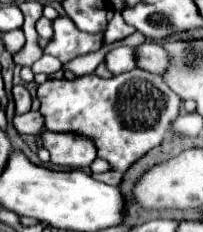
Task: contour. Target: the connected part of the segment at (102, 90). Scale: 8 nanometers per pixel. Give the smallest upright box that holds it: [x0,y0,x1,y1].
[36,68,180,172]

